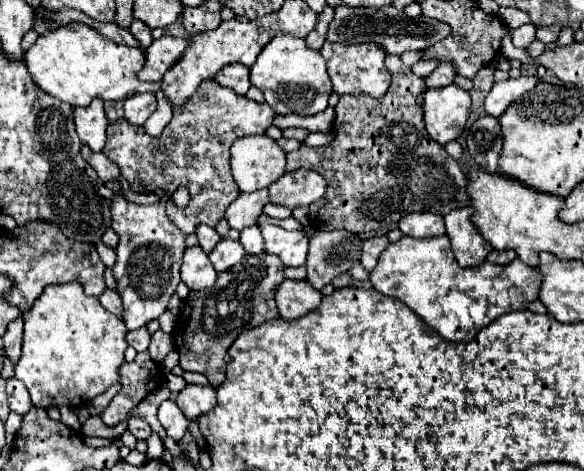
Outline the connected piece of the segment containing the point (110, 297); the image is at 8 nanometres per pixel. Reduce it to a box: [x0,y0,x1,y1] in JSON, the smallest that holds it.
[100,289,122,317]

